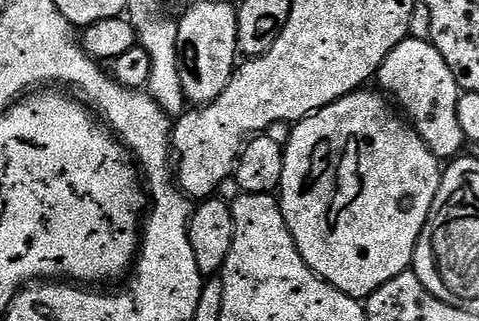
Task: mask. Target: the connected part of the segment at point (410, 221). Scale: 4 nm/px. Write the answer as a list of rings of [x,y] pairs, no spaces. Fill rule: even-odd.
[[[360,89],[354,91],[352,95],[341,97],[325,105],[321,110],[314,111],[313,114],[300,119],[292,126],[289,141],[283,148],[283,172],[277,192],[279,207],[283,210],[285,217],[285,225],[289,225],[289,233],[293,233],[295,247],[309,265],[309,269],[313,269],[319,274],[320,279],[324,279],[329,285],[341,289],[341,293],[360,301],[366,301],[374,291],[381,289],[381,285],[385,285],[385,281],[393,281],[393,277],[397,277],[414,264],[417,241],[425,229],[425,221],[429,217],[431,206],[439,192],[441,178],[440,159],[432,153],[429,145],[425,145],[425,141],[416,133],[410,122],[402,114],[397,113],[396,108],[378,90],[375,90],[376,92],[367,90],[371,89]]]

